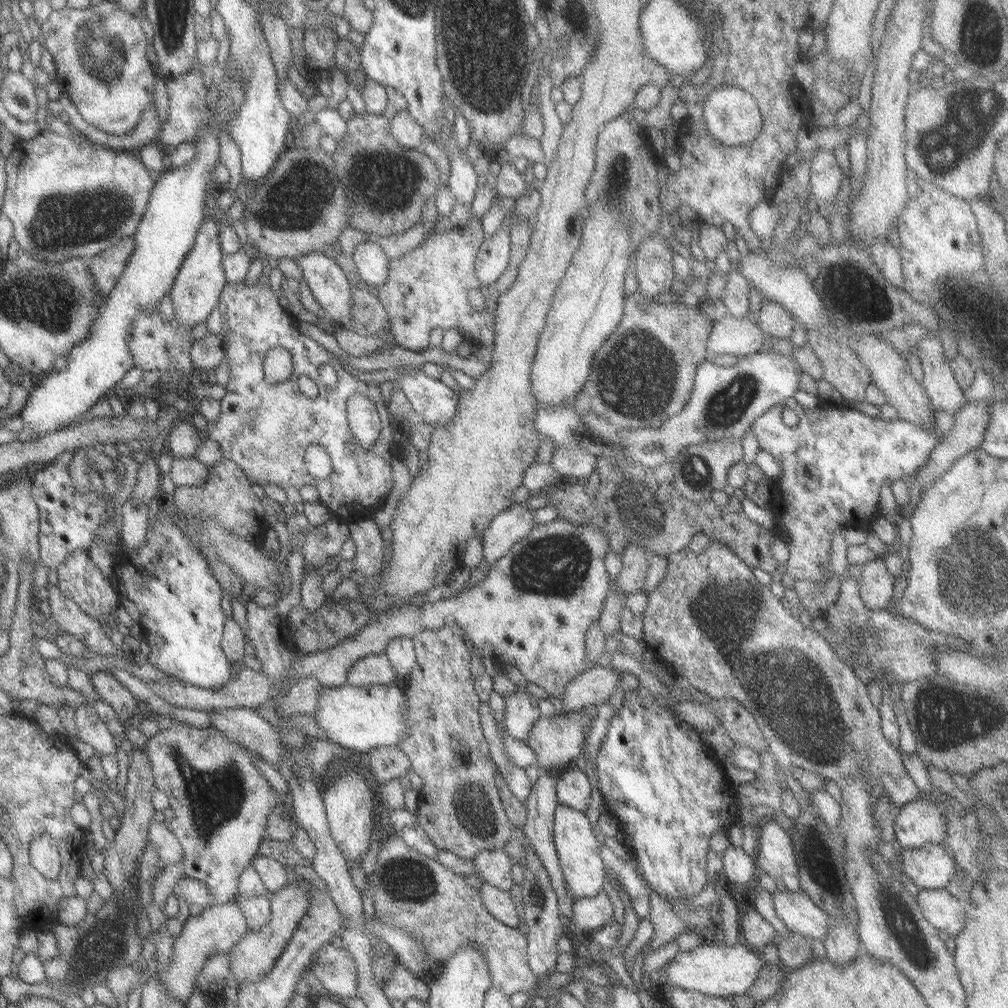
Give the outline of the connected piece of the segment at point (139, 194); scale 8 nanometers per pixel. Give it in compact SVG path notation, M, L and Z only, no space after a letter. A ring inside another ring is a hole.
M42 131L32 140L15 142L15 149L5 158L7 187L1 212L13 224L14 240L42 262L62 262L66 258L89 257L106 250L124 237L132 237L143 217L149 196L156 182L135 151L126 154L96 146L84 136L73 132L73 138Z

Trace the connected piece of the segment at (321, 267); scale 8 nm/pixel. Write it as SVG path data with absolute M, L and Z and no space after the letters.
M314 252L296 258L312 294L334 320L336 329L350 330L352 326L349 306L351 303L351 284L340 266L322 252Z

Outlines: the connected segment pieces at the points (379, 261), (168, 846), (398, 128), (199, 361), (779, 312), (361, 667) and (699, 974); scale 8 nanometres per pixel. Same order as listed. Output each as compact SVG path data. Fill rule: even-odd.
M362 241L351 254L360 278L370 287L382 286L389 277L388 258L375 242Z
M153 819L148 826L147 839L154 846L158 858L163 865L175 865L183 861L183 850L177 837L168 829L164 823Z
M407 110L389 119L389 131L400 146L414 151L423 150L422 140L426 132Z
M208 334L204 339L198 339L192 344L190 361L196 369L196 375L201 372L215 370L225 357L225 341L220 336Z
M763 300L756 305L755 322L758 329L770 337L790 339L794 326L797 326L793 316L774 301Z
M385 652L357 660L347 674L346 684L358 687L401 684Z
M706 943L694 948L694 951L678 952L677 956L662 968L648 974L653 984L662 979L670 979L680 988L701 992L706 996L728 998L746 995L751 986L757 982L759 972L766 965L762 954L757 954L742 944L736 946L708 946Z

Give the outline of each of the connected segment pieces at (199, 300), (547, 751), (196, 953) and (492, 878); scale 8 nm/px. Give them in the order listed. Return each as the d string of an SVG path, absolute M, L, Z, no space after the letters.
M208 218L198 229L193 247L188 251L170 291L169 297L172 300L173 313L180 327L192 329L198 323L206 322L210 312L219 306L221 292L227 285L221 263L219 226L220 222Z
M580 712L568 713L567 715L557 713L554 716L539 717L532 727L526 746L532 748L536 753L537 764L541 769L551 769L554 766L564 767L571 760L584 754L582 746L584 746L593 721L588 715Z
M232 900L226 905L206 907L199 915L190 915L184 922L180 934L174 939L172 960L159 979L173 1000L184 1002L186 1006L204 963L216 954L229 953L248 932L249 928L237 903L238 900Z
M506 848L480 852L473 864L483 883L509 892L515 883L511 876L513 864L505 851Z

